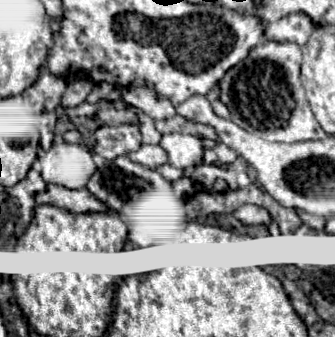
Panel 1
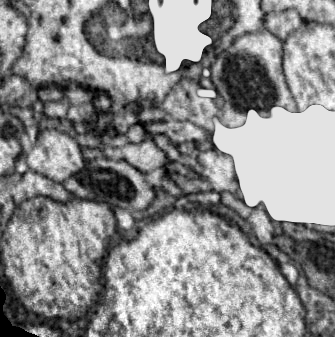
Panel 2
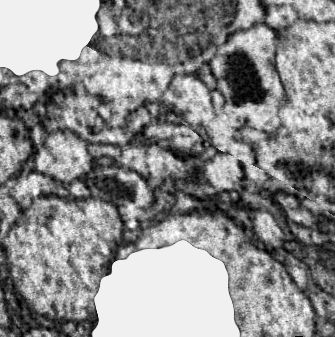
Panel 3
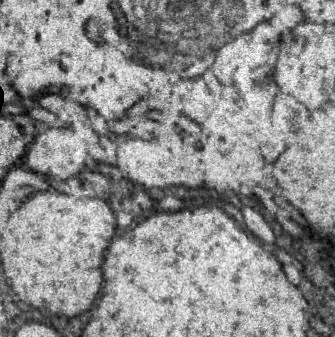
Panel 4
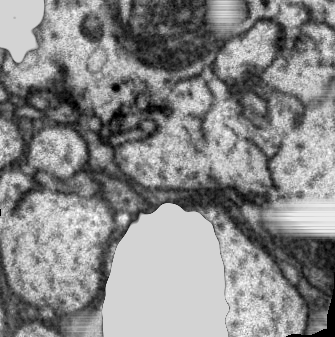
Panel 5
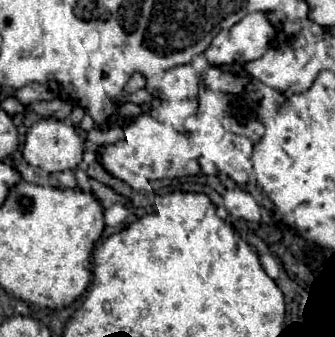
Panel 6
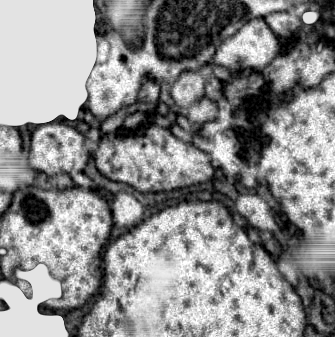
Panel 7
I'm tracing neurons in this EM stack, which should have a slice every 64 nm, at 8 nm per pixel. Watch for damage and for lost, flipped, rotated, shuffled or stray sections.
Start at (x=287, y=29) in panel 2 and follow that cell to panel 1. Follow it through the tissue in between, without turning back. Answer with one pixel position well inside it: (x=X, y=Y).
(x=297, y=27)

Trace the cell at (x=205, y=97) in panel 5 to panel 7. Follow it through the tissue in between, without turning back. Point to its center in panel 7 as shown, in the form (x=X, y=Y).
(x=189, y=88)

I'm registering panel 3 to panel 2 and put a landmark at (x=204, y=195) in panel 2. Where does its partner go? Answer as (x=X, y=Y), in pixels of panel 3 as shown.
(x=210, y=199)

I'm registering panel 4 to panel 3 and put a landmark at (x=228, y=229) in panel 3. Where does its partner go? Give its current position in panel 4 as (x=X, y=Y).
(x=222, y=225)

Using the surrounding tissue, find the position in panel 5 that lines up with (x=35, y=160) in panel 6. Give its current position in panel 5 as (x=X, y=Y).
(x=41, y=165)

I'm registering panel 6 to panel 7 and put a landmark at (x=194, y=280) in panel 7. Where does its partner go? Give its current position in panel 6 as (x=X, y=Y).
(x=182, y=283)

